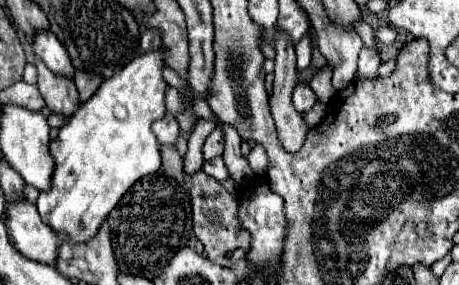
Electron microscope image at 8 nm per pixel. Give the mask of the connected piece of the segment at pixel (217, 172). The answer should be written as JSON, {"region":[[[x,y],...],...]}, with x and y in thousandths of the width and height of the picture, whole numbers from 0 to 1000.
{"region":[[[471,547],[471,554],[453,561],[453,568],[444,568],[440,596],[444,596],[453,618],[462,618],[462,625],[471,625],[471,632],[479,632],[479,639],[497,625],[497,596],[492,596],[492,582],[488,582],[488,568],[484,568],[484,547]]]}

